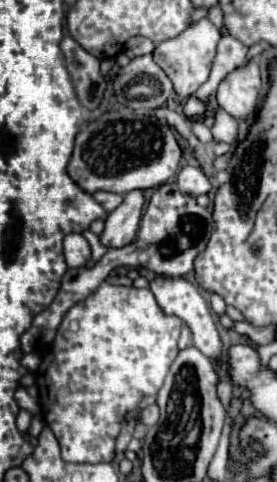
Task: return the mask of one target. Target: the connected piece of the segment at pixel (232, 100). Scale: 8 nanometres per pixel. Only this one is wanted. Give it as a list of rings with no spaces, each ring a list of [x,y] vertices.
[[[248,60],[244,66],[238,66],[220,82],[216,100],[220,108],[232,114],[236,120],[242,120],[258,110],[260,96],[260,70],[254,60]]]

